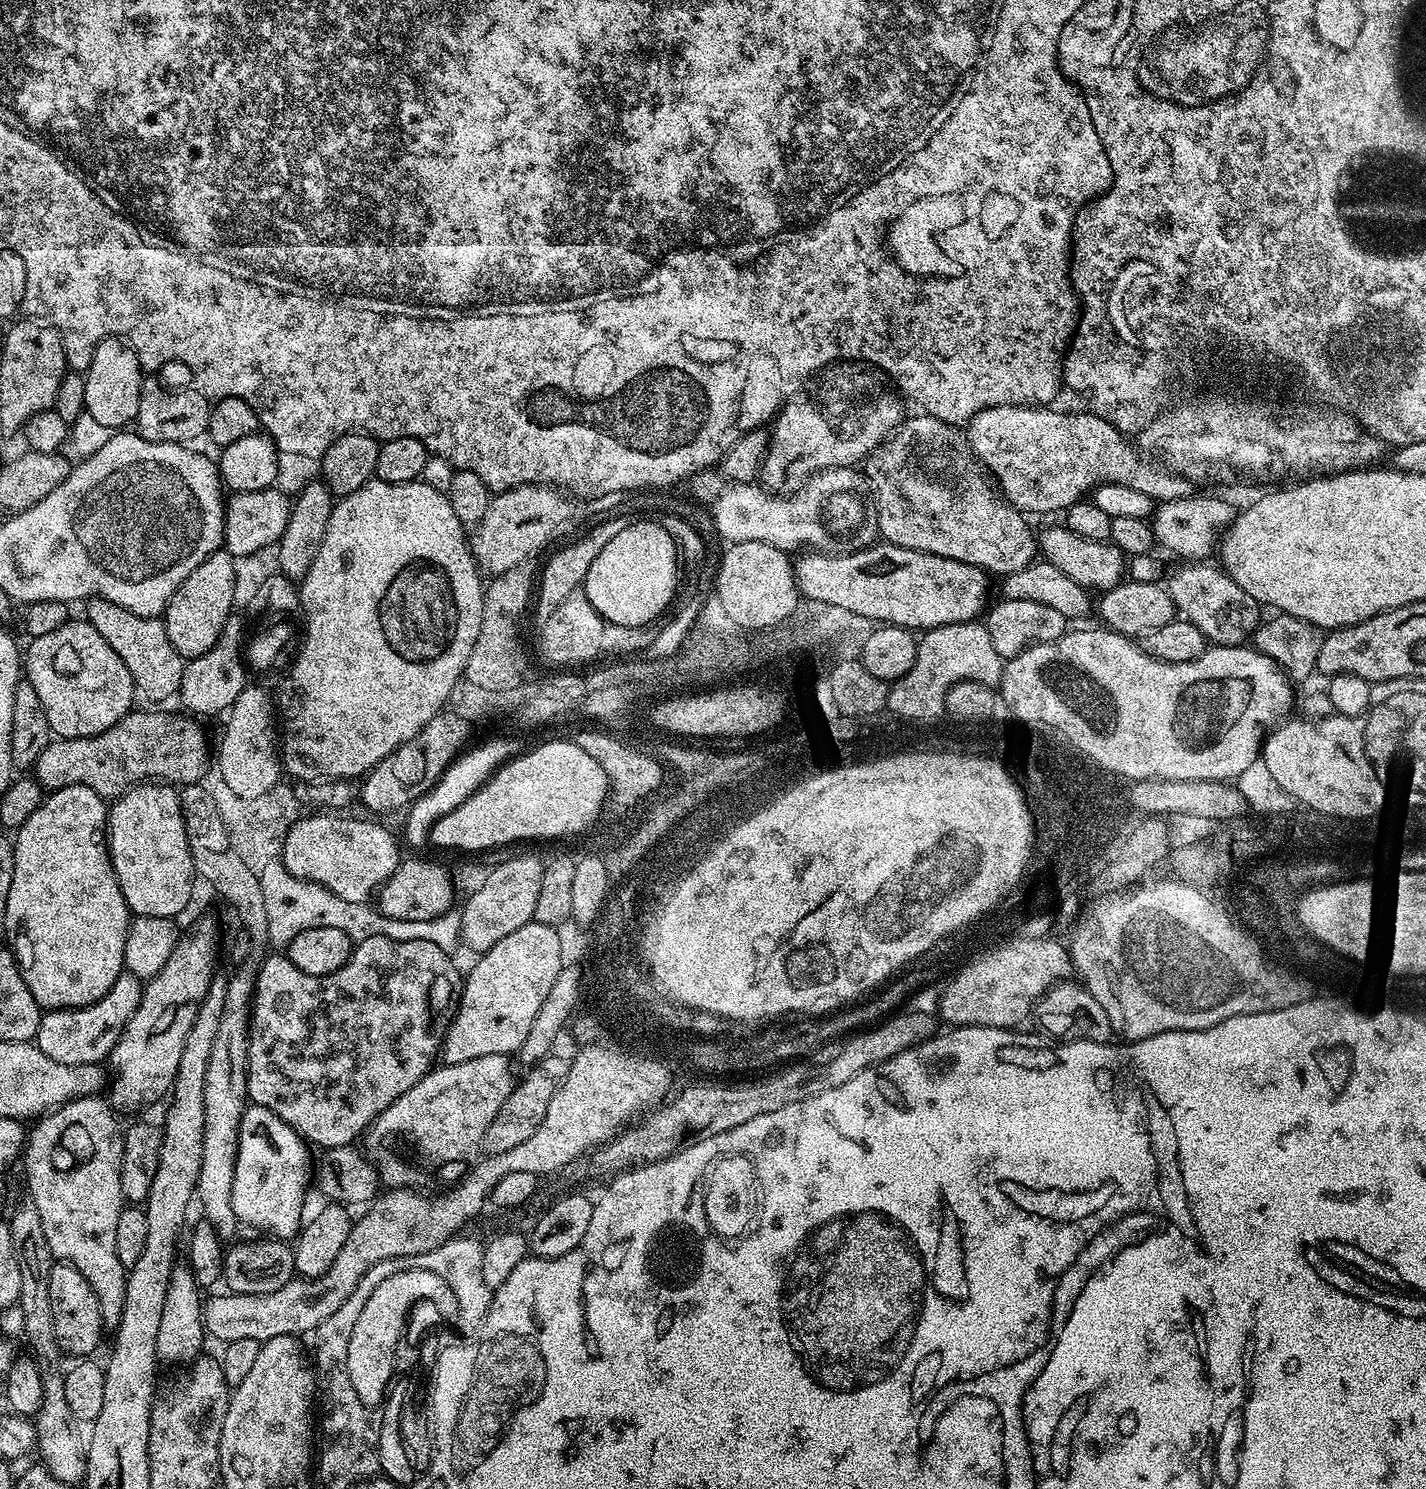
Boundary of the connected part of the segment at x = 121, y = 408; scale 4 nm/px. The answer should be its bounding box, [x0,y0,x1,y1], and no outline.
[83,338,142,430]

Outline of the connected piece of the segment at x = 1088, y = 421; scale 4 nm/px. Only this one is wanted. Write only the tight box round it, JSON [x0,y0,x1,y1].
[972,404,1194,514]

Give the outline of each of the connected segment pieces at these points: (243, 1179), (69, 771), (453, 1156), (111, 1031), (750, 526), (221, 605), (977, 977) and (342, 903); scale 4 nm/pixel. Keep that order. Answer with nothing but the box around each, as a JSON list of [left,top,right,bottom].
[[233,1104,310,1242],[34,709,208,800],[362,1054,514,1190],[34,970,144,1066],[710,467,870,554],[162,550,237,658],[944,935,1074,1030],[259,862,394,946]]

